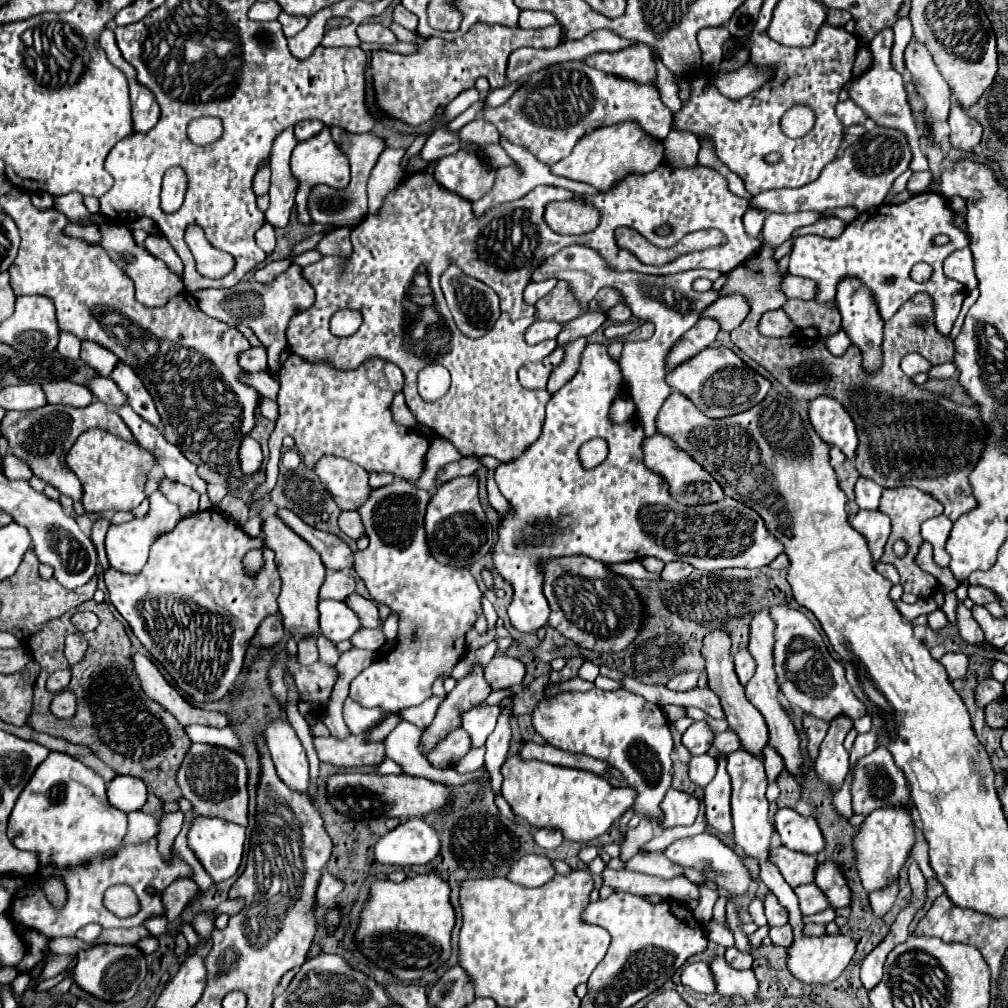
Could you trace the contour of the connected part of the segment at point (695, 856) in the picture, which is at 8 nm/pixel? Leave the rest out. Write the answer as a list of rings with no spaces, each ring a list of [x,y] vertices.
[[[704,831],[698,833],[694,837],[686,837],[686,839],[676,839],[672,845],[668,845],[662,851],[664,857],[668,857],[672,863],[684,867],[684,869],[700,869],[700,873],[704,873],[704,877],[708,881],[714,881],[720,889],[724,889],[730,897],[742,897],[748,893],[748,889],[752,887],[752,877],[748,873],[748,869],[744,867],[740,855],[736,855],[734,849],[730,849],[726,843],[722,843],[716,835]]]

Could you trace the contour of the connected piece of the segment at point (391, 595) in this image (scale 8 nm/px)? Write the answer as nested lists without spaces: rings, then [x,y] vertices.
[[[394,481],[380,489],[374,489],[358,513],[362,517],[370,545],[366,551],[354,553],[356,573],[366,583],[370,597],[376,605],[388,605],[390,615],[398,617],[398,643],[386,653],[386,657],[376,659],[366,667],[350,685],[350,697],[362,707],[380,707],[384,711],[398,711],[404,707],[414,707],[430,697],[430,687],[438,677],[450,677],[456,663],[466,651],[466,633],[474,627],[482,613],[480,589],[468,569],[452,569],[440,565],[426,547],[424,535],[424,513],[430,501],[428,491],[416,489],[408,481]]]

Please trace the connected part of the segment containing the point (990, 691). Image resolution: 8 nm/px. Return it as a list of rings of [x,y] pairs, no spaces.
[[[986,677],[976,685],[974,701],[978,707],[986,707],[988,703],[996,701],[1002,695],[1002,683],[998,683],[994,677]]]

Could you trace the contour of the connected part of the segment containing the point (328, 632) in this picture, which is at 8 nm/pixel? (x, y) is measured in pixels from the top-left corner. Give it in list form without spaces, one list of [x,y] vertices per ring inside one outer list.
[[[318,601],[320,613],[320,633],[332,643],[346,641],[360,629],[360,621],[354,611],[350,611],[342,601]]]

